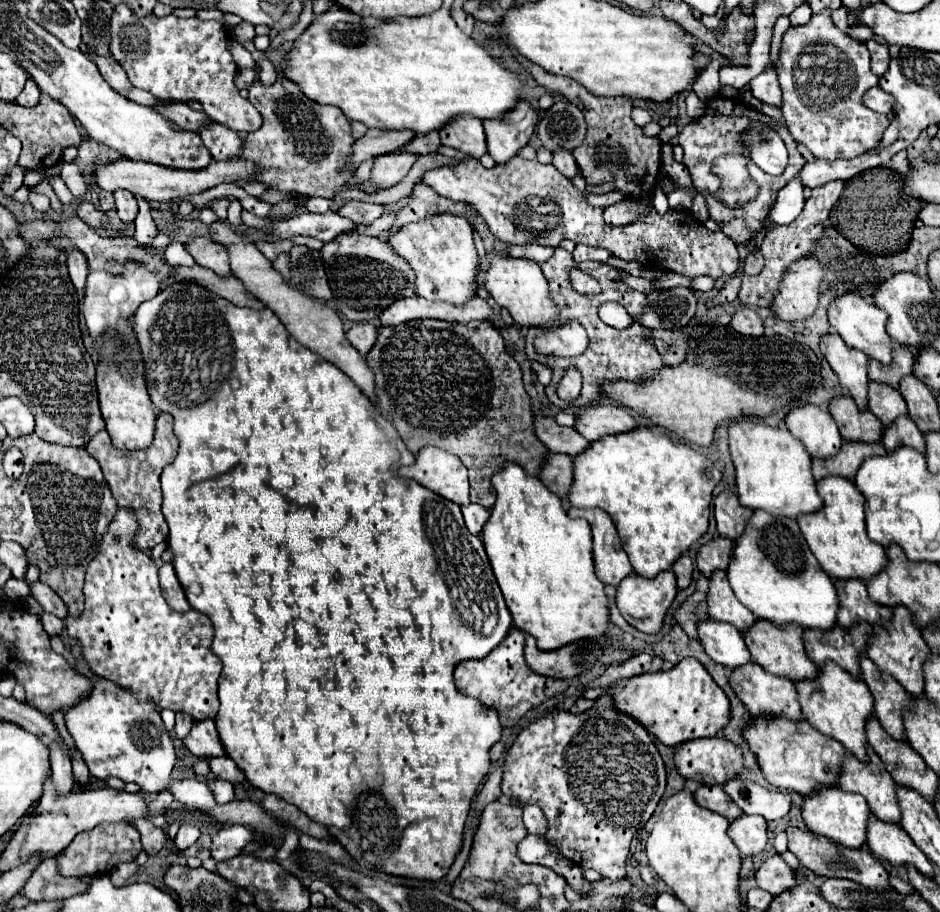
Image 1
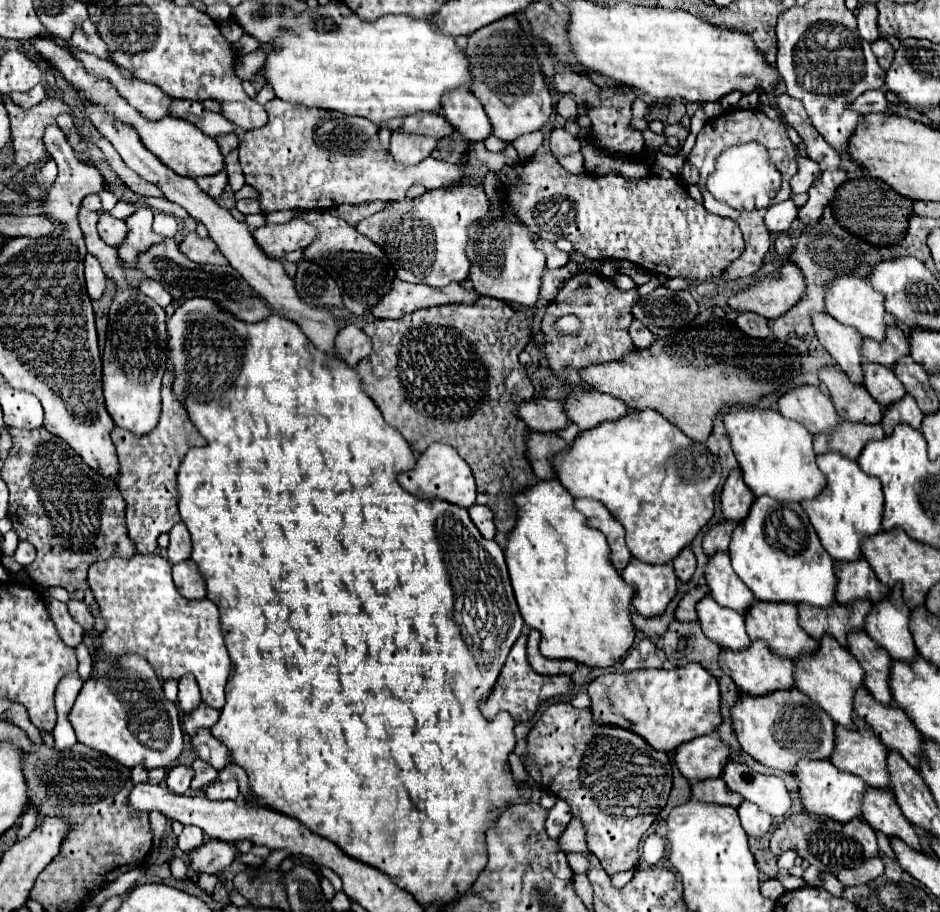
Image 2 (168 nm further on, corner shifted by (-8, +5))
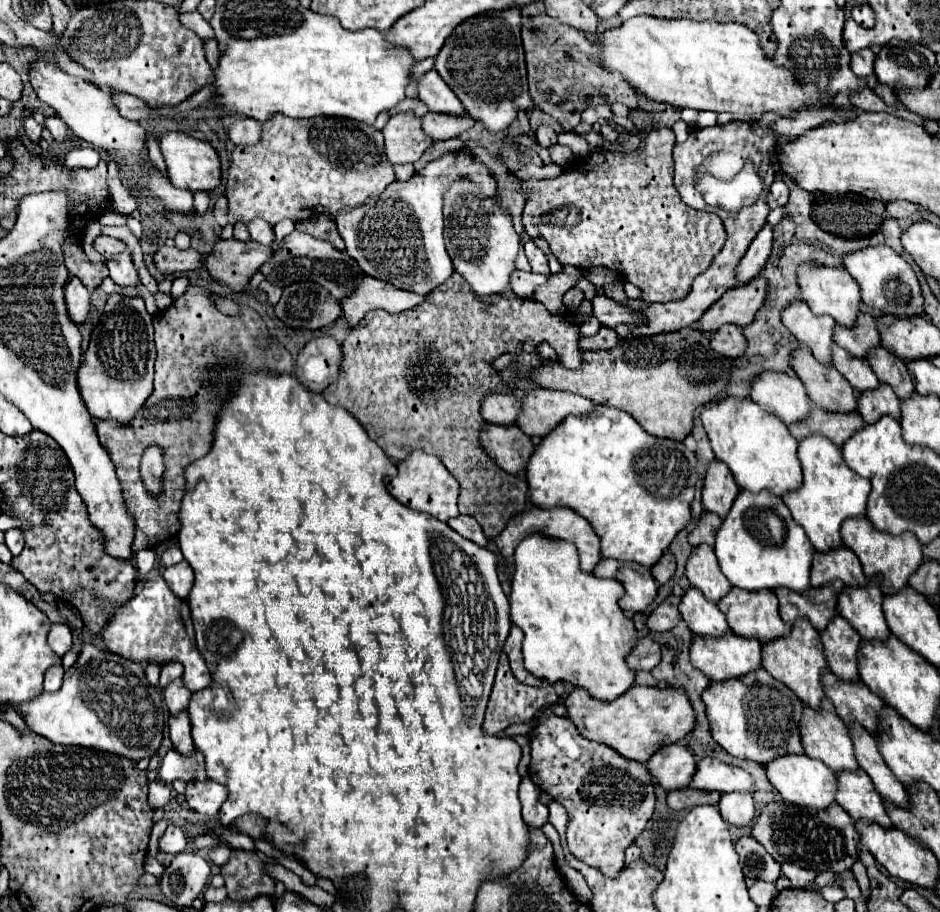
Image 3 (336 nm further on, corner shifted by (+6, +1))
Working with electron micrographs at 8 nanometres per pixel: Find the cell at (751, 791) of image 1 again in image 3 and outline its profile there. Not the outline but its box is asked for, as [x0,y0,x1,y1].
[688,757,754,793]

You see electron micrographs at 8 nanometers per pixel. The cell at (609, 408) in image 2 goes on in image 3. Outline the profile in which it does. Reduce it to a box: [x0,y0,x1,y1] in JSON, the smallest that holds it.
[516,389,594,437]

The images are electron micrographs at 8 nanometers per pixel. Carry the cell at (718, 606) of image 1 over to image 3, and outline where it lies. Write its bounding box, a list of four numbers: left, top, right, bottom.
[686,543,732,601]

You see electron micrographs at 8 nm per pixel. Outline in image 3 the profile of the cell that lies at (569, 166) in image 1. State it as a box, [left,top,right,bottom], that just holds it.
[536,125,556,149]

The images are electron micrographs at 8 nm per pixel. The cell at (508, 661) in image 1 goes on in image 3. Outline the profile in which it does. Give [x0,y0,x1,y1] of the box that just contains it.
[484,653,564,735]

